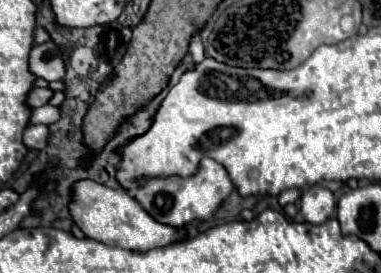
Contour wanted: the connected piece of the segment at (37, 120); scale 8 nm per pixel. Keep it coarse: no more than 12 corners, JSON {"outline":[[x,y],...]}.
{"outline":[[46,104],[32,110],[32,124],[54,124],[60,108]]}

